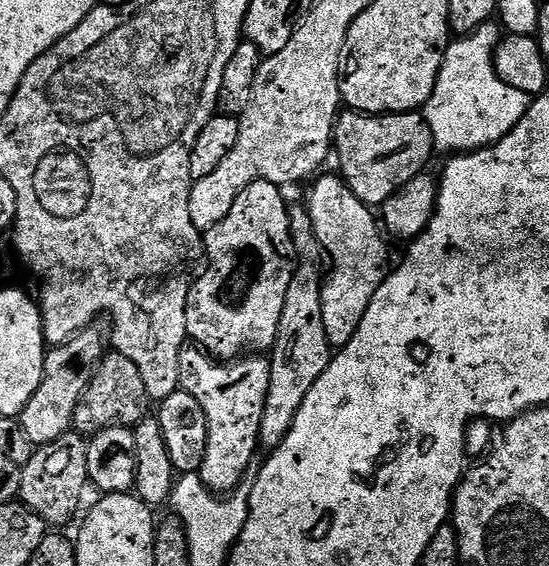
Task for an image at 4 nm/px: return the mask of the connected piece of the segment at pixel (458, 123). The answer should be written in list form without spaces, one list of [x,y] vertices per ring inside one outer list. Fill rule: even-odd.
[[[489,22],[469,36],[461,36],[449,43],[442,70],[438,74],[438,82],[434,86],[434,94],[422,109],[423,118],[433,132],[435,147],[440,152],[442,150],[448,152],[447,154],[463,154],[476,152],[480,148],[491,148],[493,144],[506,138],[506,134],[510,134],[510,130],[514,130],[514,126],[518,126],[518,122],[526,114],[530,103],[529,96],[522,94],[522,90],[514,90],[514,86],[506,86],[506,82],[502,82],[502,78],[498,78],[494,70],[492,59],[501,39],[501,25]]]

